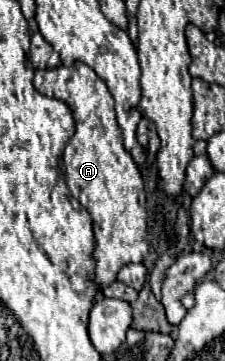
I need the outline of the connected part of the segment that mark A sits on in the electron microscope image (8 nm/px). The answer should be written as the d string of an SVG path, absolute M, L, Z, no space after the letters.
M74 63L72 67L56 67L56 69L48 69L48 71L38 71L38 89L40 93L44 93L46 87L46 95L52 95L60 101L64 101L72 113L74 113L74 121L76 121L76 133L70 137L66 149L64 149L64 167L66 167L66 185L70 189L70 193L88 209L88 213L92 215L94 221L94 239L96 239L96 247L94 247L94 261L96 261L96 269L94 269L94 283L98 287L98 295L100 289L114 283L116 281L116 273L128 265L128 263L140 263L144 259L144 255L148 253L148 211L146 211L146 195L144 195L144 181L142 175L132 159L132 155L124 149L122 145L122 129L116 121L116 111L114 111L114 99L106 87L106 83L94 73L94 69L90 69L86 63Z

